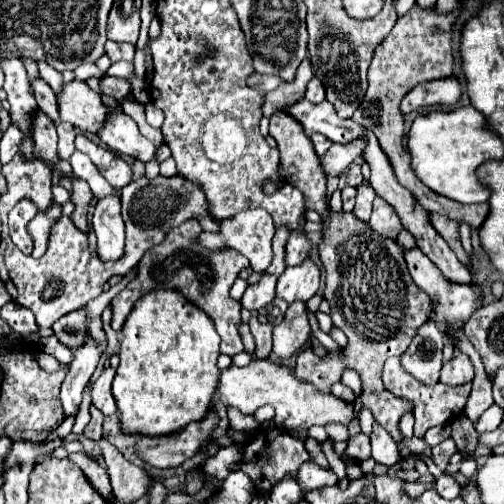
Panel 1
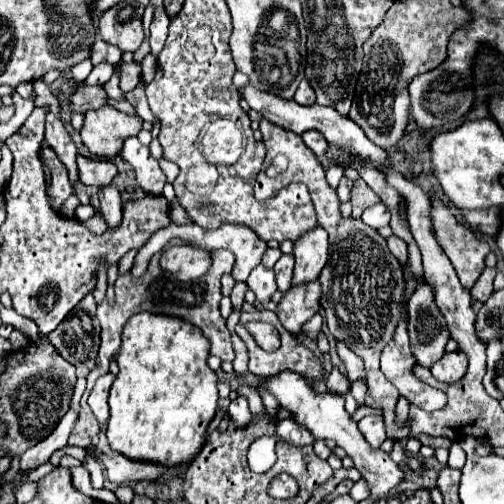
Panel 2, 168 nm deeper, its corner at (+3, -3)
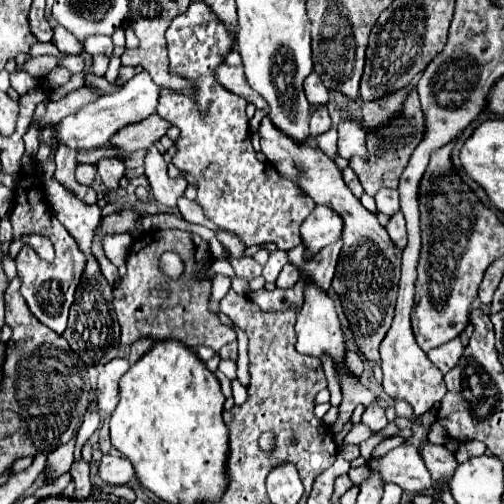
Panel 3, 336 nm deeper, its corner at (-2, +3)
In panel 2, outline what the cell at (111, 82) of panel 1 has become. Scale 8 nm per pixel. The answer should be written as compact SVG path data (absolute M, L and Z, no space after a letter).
M83 85L83 87L79 87L79 89L71 95L69 101L71 101L71 103L69 103L69 105L71 105L71 111L85 113L85 111L89 111L89 109L99 109L99 107L107 105L107 91L105 91L103 85L93 85L93 87Z

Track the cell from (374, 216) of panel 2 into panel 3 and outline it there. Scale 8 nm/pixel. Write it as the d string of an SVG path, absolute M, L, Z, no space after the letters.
M380 189L376 193L376 205L378 205L380 213L394 215L400 209L400 205L398 205L398 189Z

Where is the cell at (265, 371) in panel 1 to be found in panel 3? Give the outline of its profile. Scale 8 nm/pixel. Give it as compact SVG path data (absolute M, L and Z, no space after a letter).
M404 443L380 459L368 461L370 469L376 469L386 483L396 483L410 493L426 493L434 487L432 477L422 463L418 449L410 443Z

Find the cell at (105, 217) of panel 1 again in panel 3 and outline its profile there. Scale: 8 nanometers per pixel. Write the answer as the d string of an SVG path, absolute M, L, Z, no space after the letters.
M102 157L98 159L98 175L102 177L104 185L108 189L116 189L118 181L124 177L124 163L120 159L110 159L110 157Z

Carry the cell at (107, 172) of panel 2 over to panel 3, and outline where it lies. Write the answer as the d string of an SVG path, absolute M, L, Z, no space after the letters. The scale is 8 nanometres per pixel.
M78 165L76 169L76 181L80 185L90 185L96 175L96 165Z

